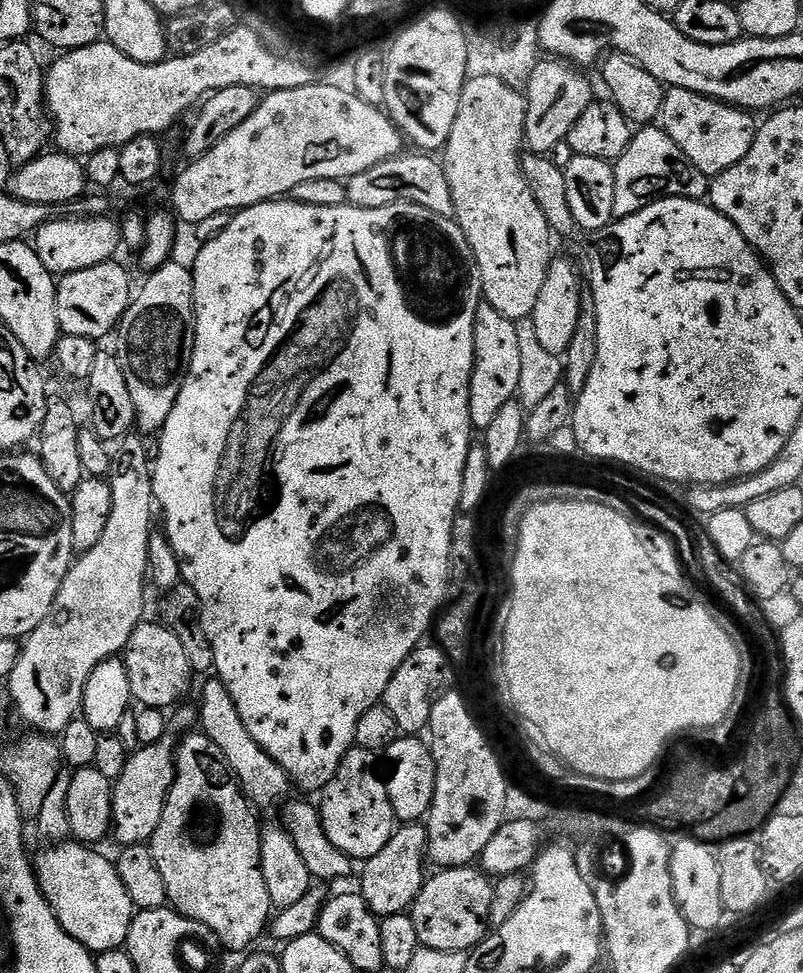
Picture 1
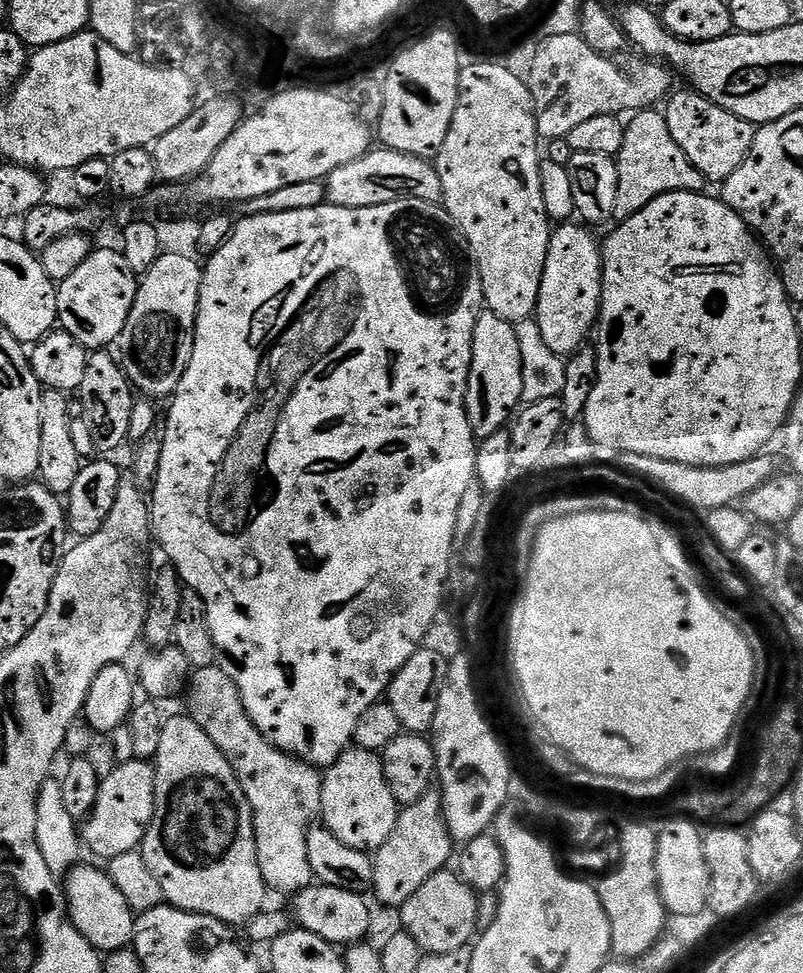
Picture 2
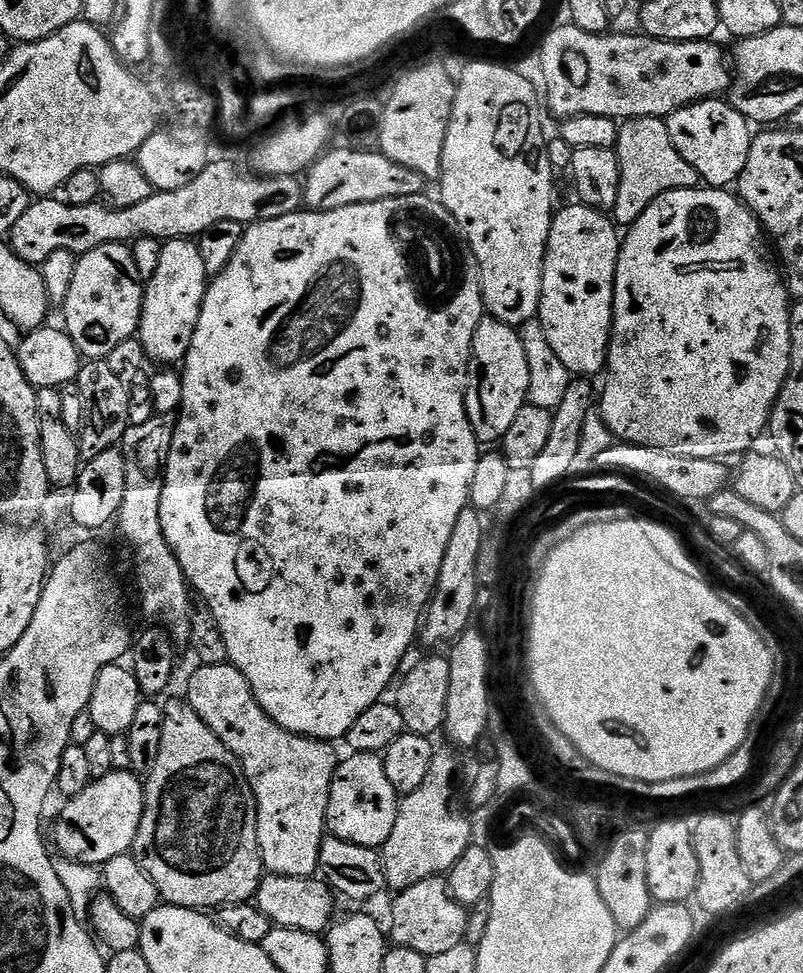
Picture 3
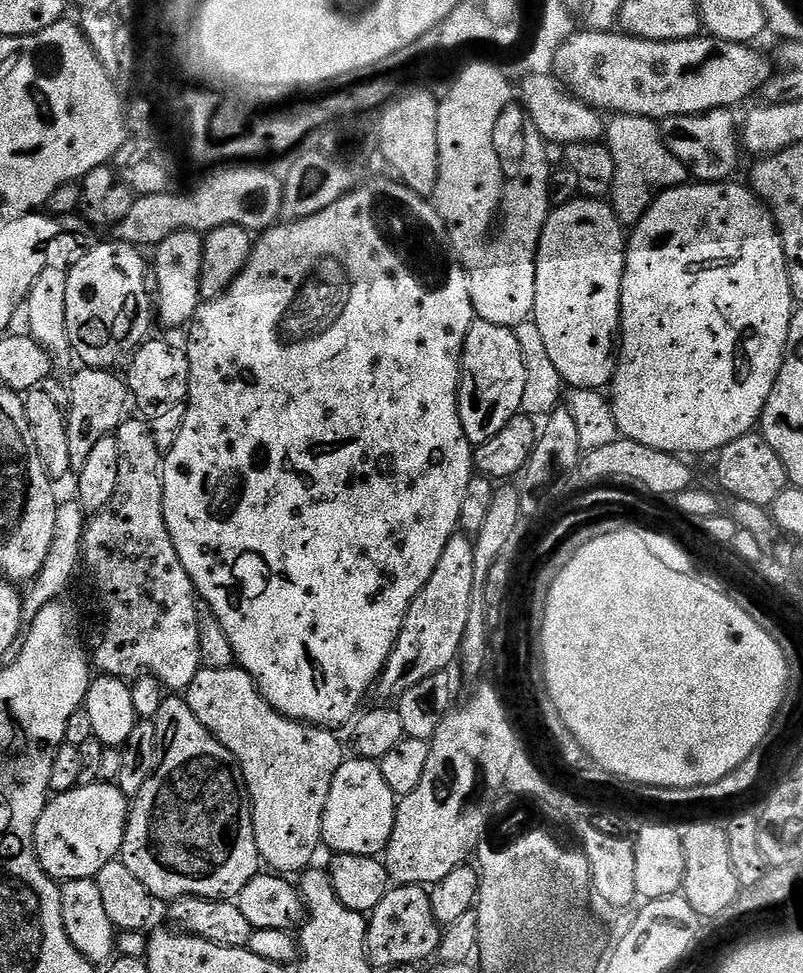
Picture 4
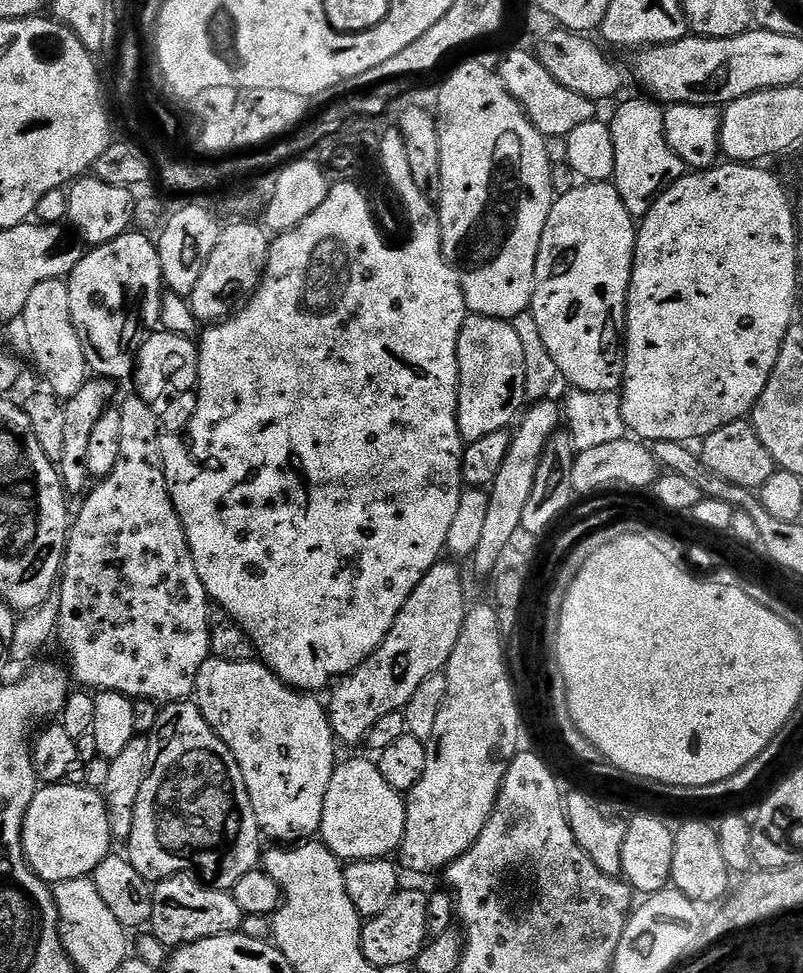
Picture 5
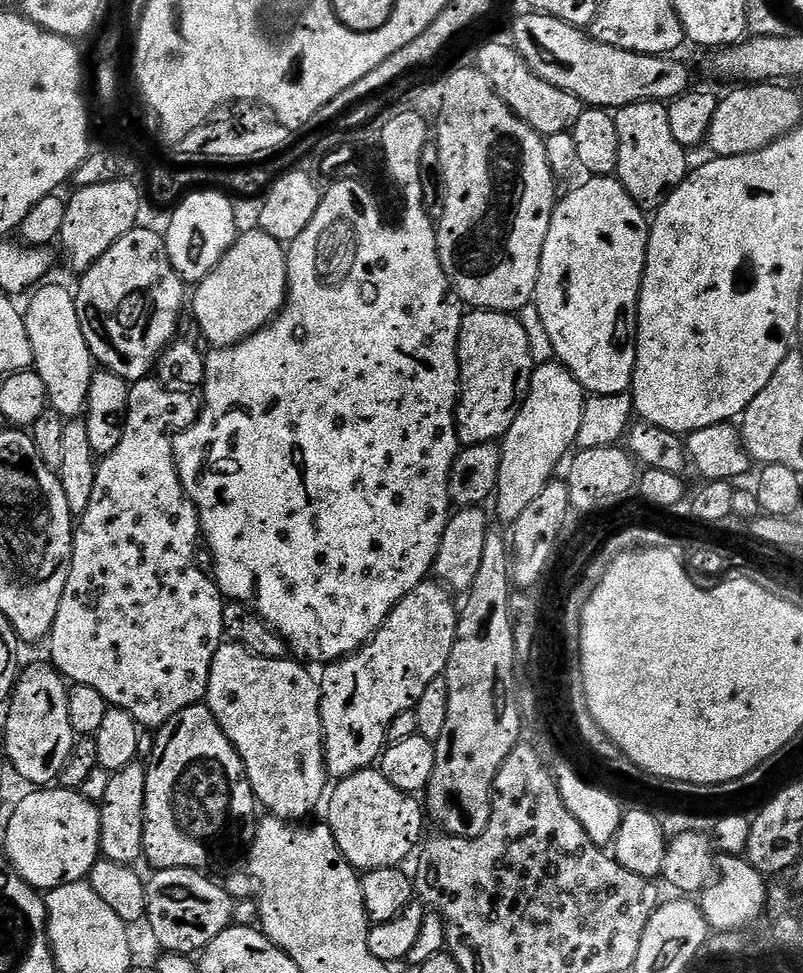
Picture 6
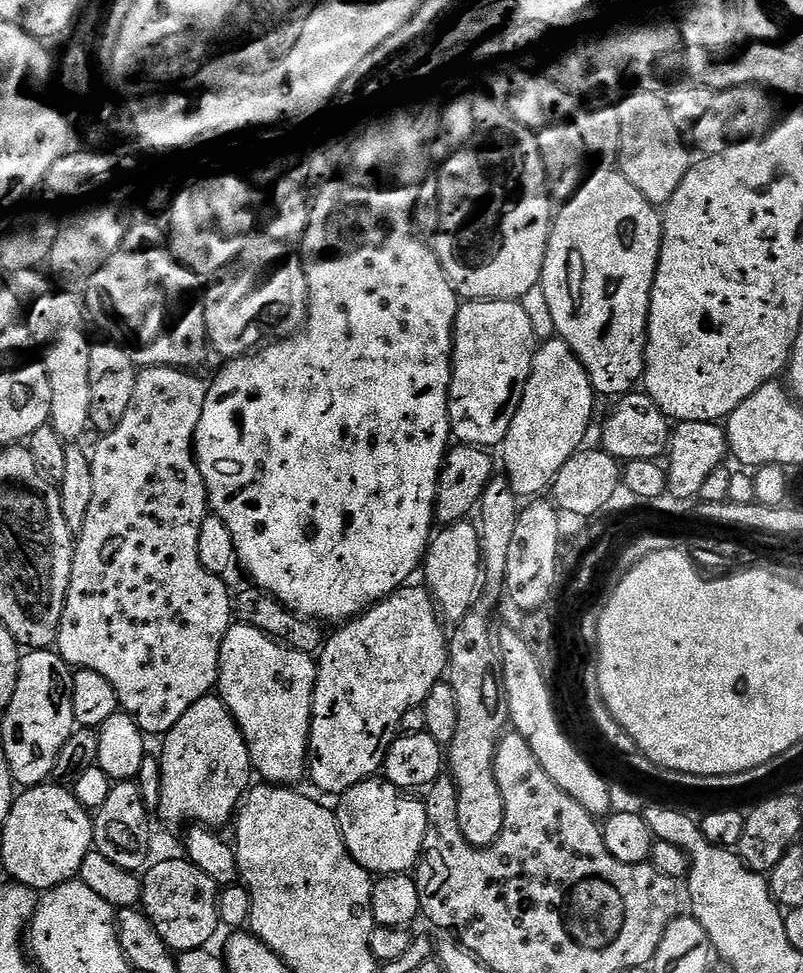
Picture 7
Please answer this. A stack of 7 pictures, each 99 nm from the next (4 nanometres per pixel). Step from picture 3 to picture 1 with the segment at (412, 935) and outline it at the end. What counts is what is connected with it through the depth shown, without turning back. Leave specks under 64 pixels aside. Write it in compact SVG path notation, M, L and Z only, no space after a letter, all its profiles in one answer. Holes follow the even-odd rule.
M476 866L446 868L437 871L436 874L437 876L429 875L425 879L422 890L416 895L416 901L412 903L410 915L414 922L414 930L418 930L418 938L425 948L469 953L482 943L490 931L488 919L493 881Z

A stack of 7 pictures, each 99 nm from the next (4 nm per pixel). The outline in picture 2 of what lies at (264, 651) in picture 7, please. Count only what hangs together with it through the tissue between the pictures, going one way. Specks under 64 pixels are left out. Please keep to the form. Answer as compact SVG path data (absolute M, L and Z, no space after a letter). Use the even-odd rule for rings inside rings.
M220 667L195 669L187 683L187 696L187 715L198 722L198 726L210 734L210 742L222 750L246 794L254 822L258 870L262 870L265 889L295 894L309 888L314 877L306 840L309 827L317 823L321 815L324 785L321 769L278 750L260 733L258 726L250 722L246 706L242 706L238 686L234 686Z

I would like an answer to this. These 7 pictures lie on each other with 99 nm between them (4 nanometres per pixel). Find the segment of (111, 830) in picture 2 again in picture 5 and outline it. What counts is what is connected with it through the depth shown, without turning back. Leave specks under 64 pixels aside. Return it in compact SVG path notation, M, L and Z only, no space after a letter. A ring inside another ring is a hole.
M61 782L37 787L30 810L26 810L22 842L28 865L44 879L45 884L55 886L68 879L91 877L92 871L114 847L103 795L84 784Z

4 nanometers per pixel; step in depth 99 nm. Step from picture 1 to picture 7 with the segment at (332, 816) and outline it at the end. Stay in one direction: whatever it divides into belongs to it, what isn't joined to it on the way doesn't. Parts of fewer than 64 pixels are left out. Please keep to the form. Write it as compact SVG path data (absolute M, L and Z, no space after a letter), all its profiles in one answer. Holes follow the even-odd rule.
M373 778L371 780L363 780L358 782L350 790L346 790L339 797L340 805L335 805L334 811L336 813L336 821L340 827L340 833L342 838L346 842L348 847L348 852L354 859L361 864L369 874L375 874L377 877L381 876L398 876L401 874L408 874L417 867L418 861L420 859L420 851L422 850L422 842L426 838L426 810L424 809L423 799L417 798L417 800L411 800L409 793L407 791L396 788L386 779L383 778Z

